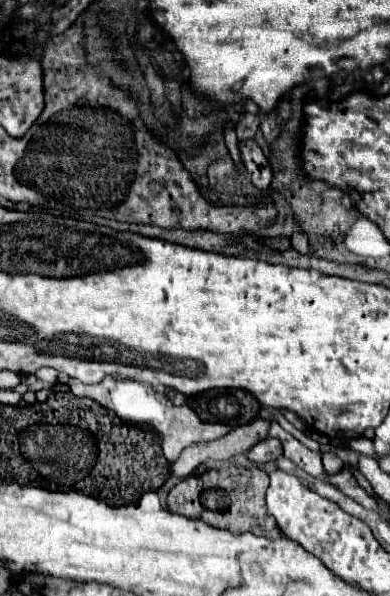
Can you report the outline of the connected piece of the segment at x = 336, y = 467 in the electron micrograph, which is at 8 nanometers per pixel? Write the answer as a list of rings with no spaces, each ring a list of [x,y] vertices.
[[[322,453],[322,465],[324,465],[326,475],[336,475],[344,469],[342,459],[338,459],[334,453]]]

